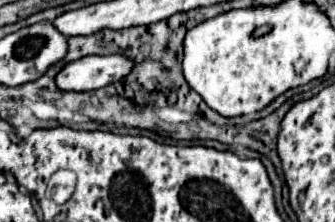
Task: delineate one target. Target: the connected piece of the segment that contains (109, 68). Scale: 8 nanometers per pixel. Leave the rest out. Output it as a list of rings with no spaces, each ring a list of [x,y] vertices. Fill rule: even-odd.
[[[119,54],[83,56],[75,62],[65,64],[57,74],[55,84],[59,90],[65,90],[65,92],[67,90],[89,92],[121,80],[125,74],[129,74],[131,68],[133,68],[133,62],[129,62]]]

